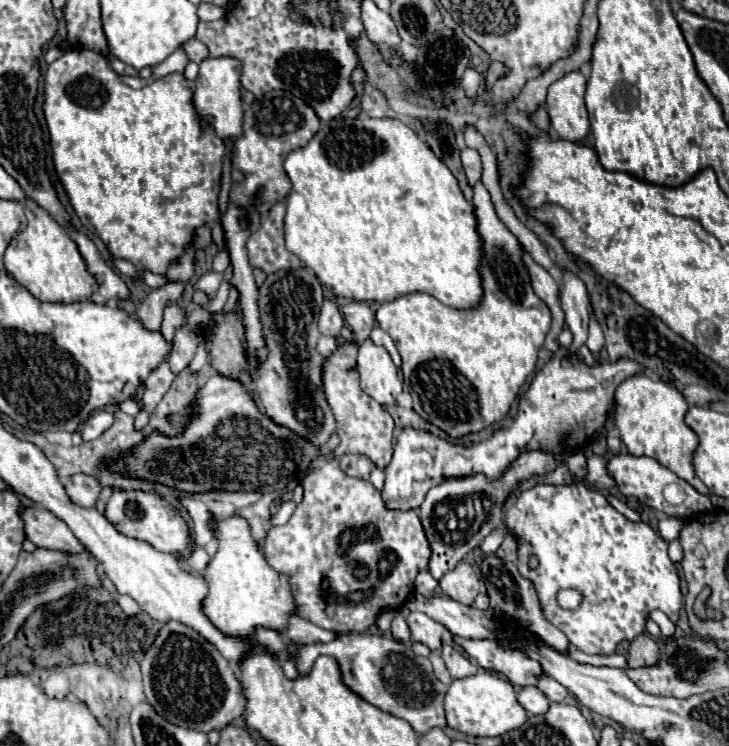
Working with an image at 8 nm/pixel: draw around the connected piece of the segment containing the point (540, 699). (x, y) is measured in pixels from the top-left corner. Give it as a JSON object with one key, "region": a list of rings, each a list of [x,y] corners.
{"region":[[[535,686],[523,688],[519,692],[517,700],[529,714],[545,714],[547,708],[549,708],[549,700],[545,700],[545,694]]]}

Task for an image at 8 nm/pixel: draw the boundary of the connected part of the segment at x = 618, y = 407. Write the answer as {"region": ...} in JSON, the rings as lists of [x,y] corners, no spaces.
{"region":[[[631,376],[617,386],[615,392],[615,424],[621,432],[621,442],[633,456],[655,458],[665,468],[673,470],[679,478],[689,482],[697,492],[709,494],[705,484],[697,478],[693,468],[693,452],[697,450],[699,438],[685,424],[685,412],[689,404],[683,394],[661,380],[651,380],[649,376]]]}

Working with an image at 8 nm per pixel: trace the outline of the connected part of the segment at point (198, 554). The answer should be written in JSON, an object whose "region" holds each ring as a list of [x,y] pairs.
{"region":[[[199,548],[199,550],[195,550],[195,552],[191,554],[191,558],[183,560],[183,562],[185,562],[189,568],[193,568],[195,572],[203,572],[209,560],[211,560],[211,556],[209,556],[209,554],[207,554],[203,548]]]}

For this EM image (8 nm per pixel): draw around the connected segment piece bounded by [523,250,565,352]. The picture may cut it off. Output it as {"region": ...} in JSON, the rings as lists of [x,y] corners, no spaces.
{"region":[[[523,250],[523,252],[525,252],[523,260],[525,260],[527,272],[529,272],[529,276],[531,276],[531,286],[533,286],[535,294],[549,306],[551,316],[553,316],[551,328],[549,328],[547,338],[545,338],[545,348],[547,348],[549,352],[555,352],[555,350],[559,348],[557,338],[559,338],[561,328],[563,328],[563,322],[565,322],[561,304],[559,304],[559,298],[557,298],[559,288],[557,288],[557,282],[551,278],[551,274],[549,274],[545,268],[541,268],[541,266],[531,258],[531,254],[529,254],[527,250]]]}

